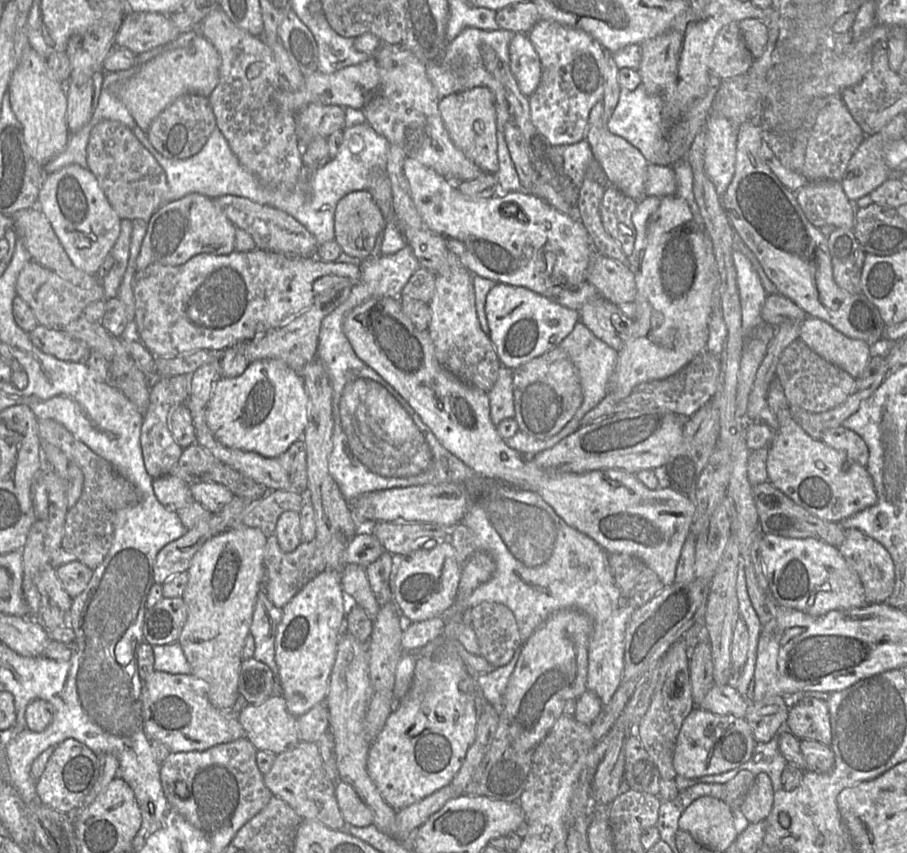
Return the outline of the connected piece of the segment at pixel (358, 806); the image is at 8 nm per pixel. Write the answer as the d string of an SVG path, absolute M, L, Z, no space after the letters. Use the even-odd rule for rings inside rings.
M338 781L335 784L336 800L341 814L348 826L366 827L373 823L371 809L361 800L349 784Z

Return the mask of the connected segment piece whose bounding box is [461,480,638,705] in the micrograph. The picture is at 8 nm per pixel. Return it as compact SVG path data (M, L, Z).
M499 480L471 500L461 522L472 531L476 551L489 554L496 565L492 578L474 590L468 607L482 602L505 605L514 614L522 641L526 641L552 614L560 610L577 609L587 614L593 625L588 646L587 689L593 691L603 705L608 704L621 683L626 626L638 608L621 594L616 585L608 561L609 553L594 540L569 526L539 494Z

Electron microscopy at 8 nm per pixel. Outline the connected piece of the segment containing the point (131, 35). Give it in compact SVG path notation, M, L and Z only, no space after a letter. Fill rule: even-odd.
M128 12L115 35L115 46L131 50L134 54L150 51L173 41L179 31L168 15L157 12Z

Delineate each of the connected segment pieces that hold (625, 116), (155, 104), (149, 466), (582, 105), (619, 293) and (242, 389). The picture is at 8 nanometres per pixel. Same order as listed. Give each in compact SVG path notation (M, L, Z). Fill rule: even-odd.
M642 83L634 90L620 89L617 104L606 126L610 133L622 137L642 152L648 162L673 166L669 157L669 144L665 136L662 109L661 98L648 94Z
M200 33L185 47L163 52L142 65L116 89L128 112L142 131L147 132L153 120L177 98L185 94L208 97L219 82L221 57L213 44Z
M188 374L163 377L151 386L150 402L144 414L140 440L145 468L153 479L170 473L182 455L183 448L170 430L169 418L177 406L188 400L190 389L191 375Z
M539 20L527 33L527 37L536 51L541 64L541 79L535 91L528 96L530 118L536 129L545 137L550 145L567 145L584 140L592 107L604 96L604 48L586 32L562 25L555 21Z
M595 253L590 261L586 281L593 285L599 295L615 305L633 302L636 283L633 272L613 259Z
M277 359L257 360L235 378L220 378L206 405L206 421L223 445L275 458L302 438L309 401L302 376Z

